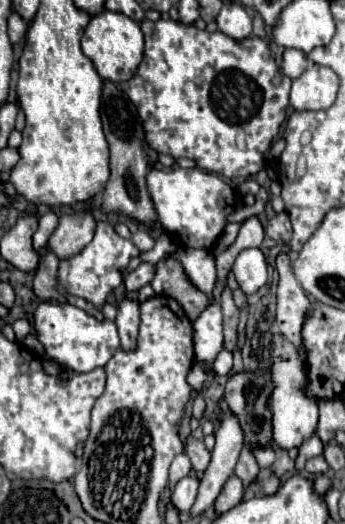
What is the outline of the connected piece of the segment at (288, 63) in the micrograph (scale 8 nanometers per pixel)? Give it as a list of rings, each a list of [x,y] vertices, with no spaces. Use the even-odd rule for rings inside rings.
[[[285,50],[283,52],[281,68],[283,68],[285,76],[297,78],[297,76],[301,76],[305,72],[307,66],[309,66],[309,60],[307,60],[305,52],[301,52],[301,50]]]

